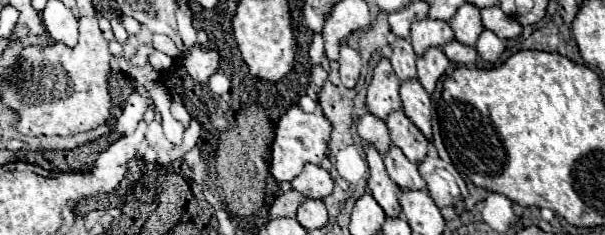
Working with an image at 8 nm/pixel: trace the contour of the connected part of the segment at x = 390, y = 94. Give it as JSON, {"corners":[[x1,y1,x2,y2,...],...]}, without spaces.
{"corners":[[381,59,373,71,373,81,367,87,367,107,375,117,387,119,389,113,401,109,399,81,387,59]]}

